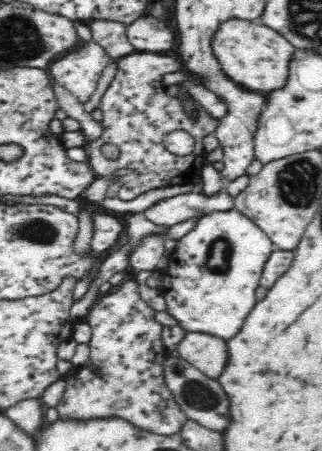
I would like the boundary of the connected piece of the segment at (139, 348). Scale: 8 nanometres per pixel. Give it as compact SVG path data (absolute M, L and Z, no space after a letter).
M136 280L122 282L115 293L100 297L83 321L88 323L92 330L90 346L90 361L84 367L74 368L65 379L66 387L56 411L59 419L94 419L94 417L122 417L136 427L158 435L174 435L180 433L184 423L188 420L186 414L176 403L172 392L164 381L164 359L168 351L162 342L162 327L154 318L154 310L140 296Z

